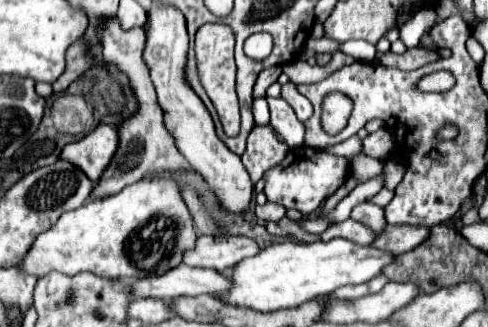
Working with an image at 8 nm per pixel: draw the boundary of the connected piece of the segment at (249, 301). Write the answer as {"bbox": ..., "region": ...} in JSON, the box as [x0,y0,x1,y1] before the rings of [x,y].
{"bbox":[217,239,393,311],"region":[[[331,239],[329,243],[275,243],[261,249],[255,257],[239,261],[229,273],[229,289],[217,293],[217,299],[229,307],[247,307],[253,311],[277,311],[299,307],[311,299],[331,295],[337,287],[365,283],[379,275],[393,261],[393,255],[373,247],[359,247],[347,239]]]}

